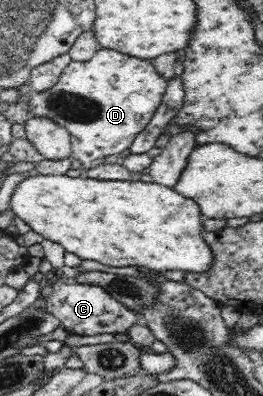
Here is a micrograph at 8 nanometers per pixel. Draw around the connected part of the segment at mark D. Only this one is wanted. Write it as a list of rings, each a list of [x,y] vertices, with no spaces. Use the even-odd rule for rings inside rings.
[[[101,48],[90,61],[70,63],[54,87],[31,93],[29,115],[47,117],[64,126],[71,135],[71,156],[90,169],[98,158],[131,148],[134,138],[158,111],[166,85],[150,61]]]

